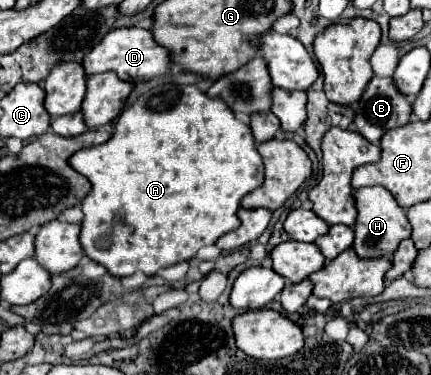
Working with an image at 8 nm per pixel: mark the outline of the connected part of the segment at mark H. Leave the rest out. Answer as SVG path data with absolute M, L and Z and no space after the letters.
M361 187L353 193L357 201L357 223L353 225L355 241L353 249L359 257L391 257L403 239L411 237L411 223L405 209L393 199L385 187Z

